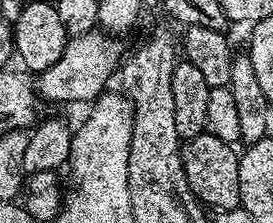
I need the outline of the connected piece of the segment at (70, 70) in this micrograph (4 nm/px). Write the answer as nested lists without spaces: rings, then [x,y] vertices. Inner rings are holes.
[[[92,31],[80,34],[78,37],[70,36],[65,45],[63,55],[51,67],[36,74],[35,88],[40,100],[45,101],[86,101],[92,103],[106,92],[109,80],[114,80],[119,66],[123,61],[120,40],[106,35],[101,31]]]

